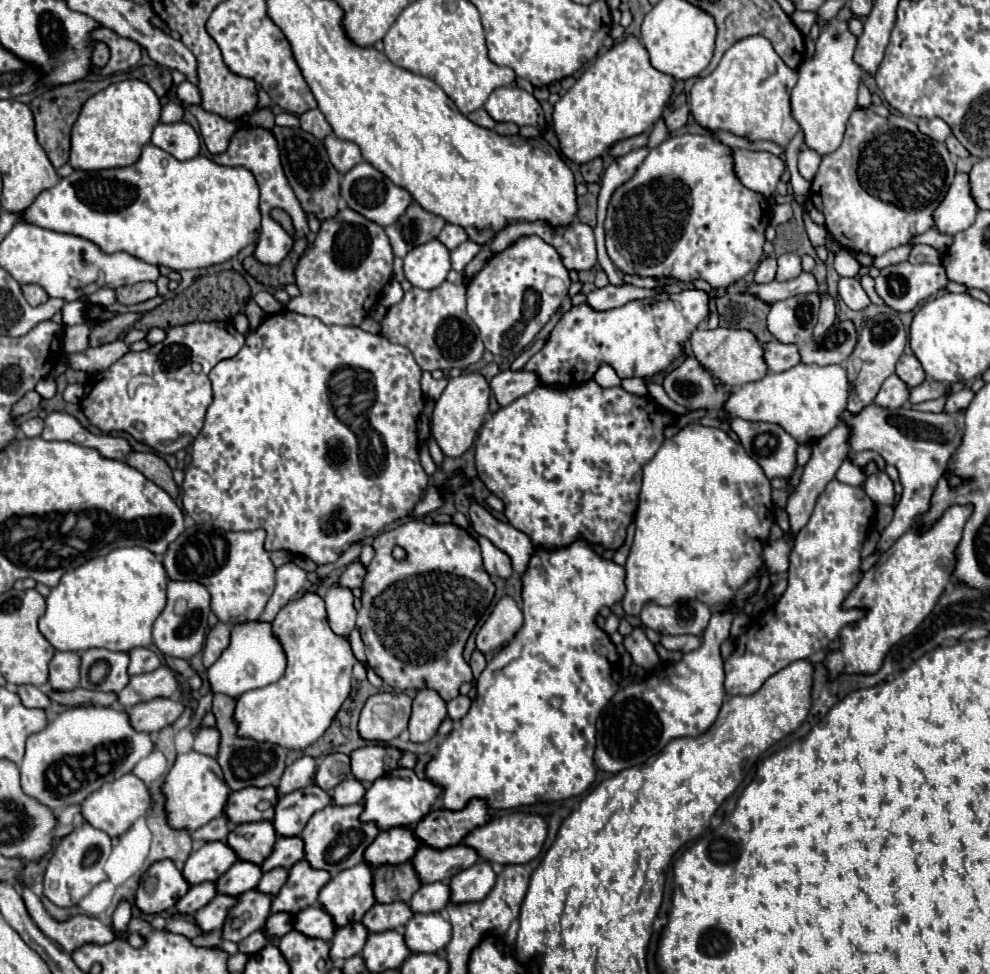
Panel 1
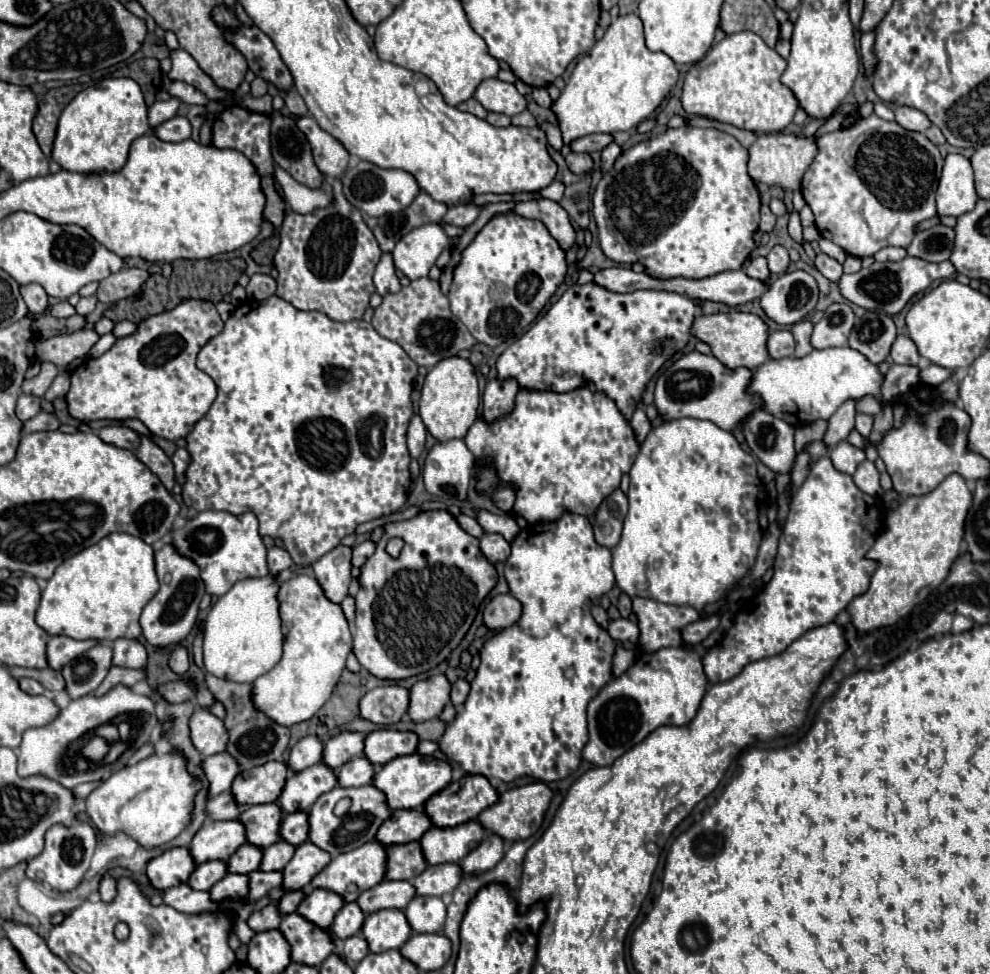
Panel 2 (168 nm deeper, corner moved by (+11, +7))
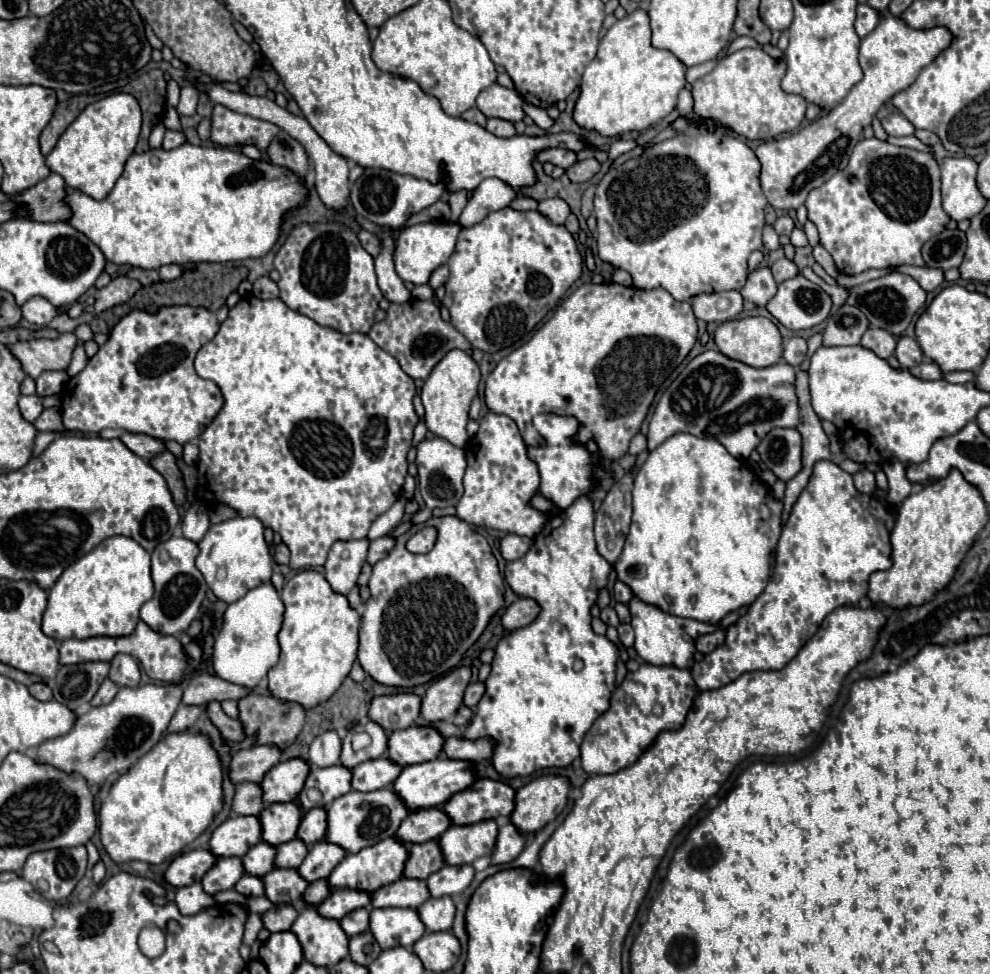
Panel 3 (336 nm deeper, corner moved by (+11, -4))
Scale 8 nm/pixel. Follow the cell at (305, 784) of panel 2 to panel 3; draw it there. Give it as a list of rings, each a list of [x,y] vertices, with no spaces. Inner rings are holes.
[[[335,764],[329,768],[313,768],[297,800],[305,810],[311,810],[315,806],[329,806],[333,800],[347,794],[349,790],[351,790],[351,770],[345,768],[343,764]],[[311,788],[317,788],[321,792],[321,802],[315,804],[309,800],[307,792]]]

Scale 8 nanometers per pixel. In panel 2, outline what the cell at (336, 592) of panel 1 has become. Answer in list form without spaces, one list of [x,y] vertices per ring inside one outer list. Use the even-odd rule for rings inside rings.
[[[337,545],[333,551],[329,551],[325,557],[311,565],[325,597],[337,605],[347,597],[347,587],[351,583],[349,557],[351,549]]]

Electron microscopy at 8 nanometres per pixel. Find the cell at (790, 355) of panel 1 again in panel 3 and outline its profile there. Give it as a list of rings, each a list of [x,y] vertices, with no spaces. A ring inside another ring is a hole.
[[[793,336],[793,338],[785,340],[783,358],[785,358],[787,364],[799,368],[799,364],[807,358],[807,340],[801,338],[801,336]]]

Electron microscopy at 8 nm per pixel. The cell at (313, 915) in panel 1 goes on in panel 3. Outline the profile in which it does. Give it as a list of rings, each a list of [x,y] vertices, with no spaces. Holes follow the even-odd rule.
[[[335,888],[329,898],[323,900],[317,910],[325,918],[337,918],[341,920],[345,914],[357,908],[369,908],[371,906],[371,894],[361,892],[361,890],[351,890],[351,888]]]

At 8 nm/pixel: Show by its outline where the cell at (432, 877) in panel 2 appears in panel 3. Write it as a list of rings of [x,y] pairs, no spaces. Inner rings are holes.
[[[445,864],[441,870],[437,870],[433,876],[427,878],[427,886],[433,898],[439,896],[453,896],[457,892],[463,892],[475,876],[475,868],[471,864],[463,866],[449,866]]]

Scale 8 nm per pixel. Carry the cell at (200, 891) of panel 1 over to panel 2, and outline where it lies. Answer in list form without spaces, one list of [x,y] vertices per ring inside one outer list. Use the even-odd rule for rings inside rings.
[[[207,861],[195,867],[195,871],[189,877],[189,887],[195,891],[209,891],[225,875],[227,875],[227,869],[223,861]]]

